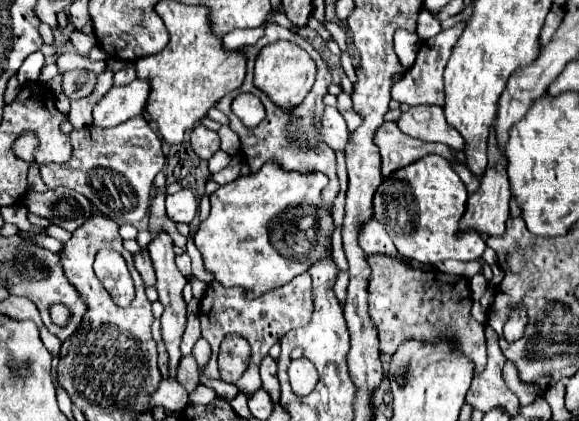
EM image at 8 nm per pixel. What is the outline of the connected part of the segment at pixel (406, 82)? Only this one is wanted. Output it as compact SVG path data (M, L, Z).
M464 23L454 25L452 29L446 29L442 33L438 33L432 39L422 41L420 53L416 63L406 71L406 75L392 87L392 99L396 99L398 103L408 103L408 105L444 105L444 81L442 81L442 73L444 67L450 59L452 47L458 41L458 37L464 31Z

